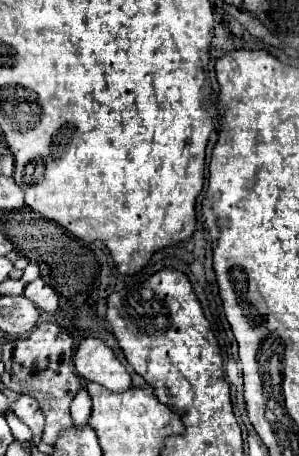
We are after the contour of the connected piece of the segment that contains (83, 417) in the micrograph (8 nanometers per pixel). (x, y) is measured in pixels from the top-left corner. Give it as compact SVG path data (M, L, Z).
M82 386L72 400L72 420L74 424L88 424L88 416L90 416L90 396Z

